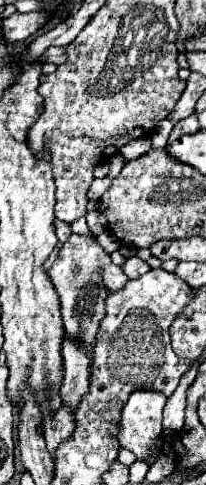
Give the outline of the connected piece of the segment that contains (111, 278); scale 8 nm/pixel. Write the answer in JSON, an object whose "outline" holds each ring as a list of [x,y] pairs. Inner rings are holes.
{"outline":[[[109,264],[107,268],[101,268],[99,274],[101,274],[101,278],[103,278],[103,286],[105,286],[107,290],[123,288],[123,284],[127,282],[125,276],[123,276],[123,272],[121,272],[121,268],[115,266],[115,264]]]}

